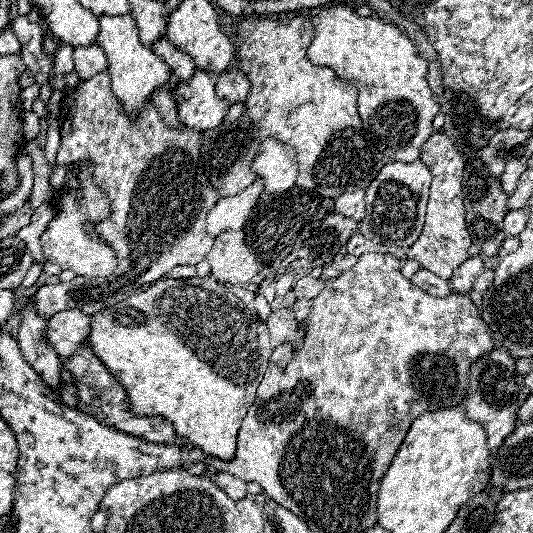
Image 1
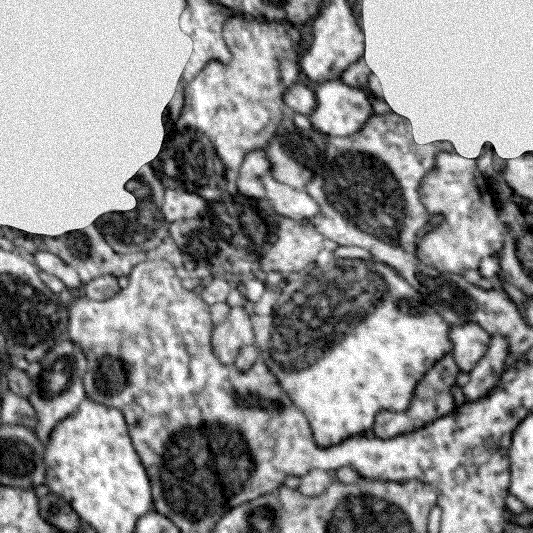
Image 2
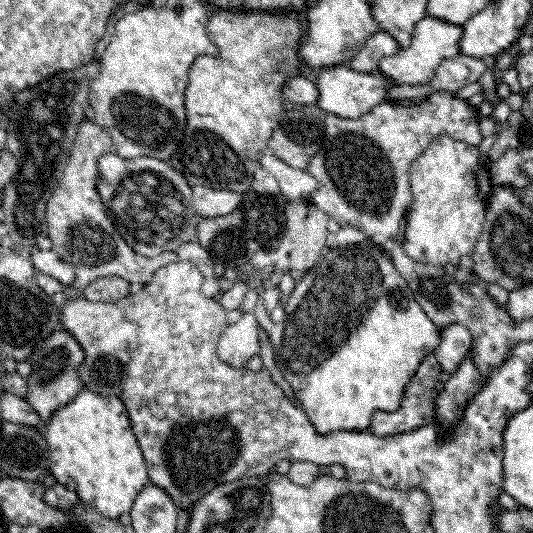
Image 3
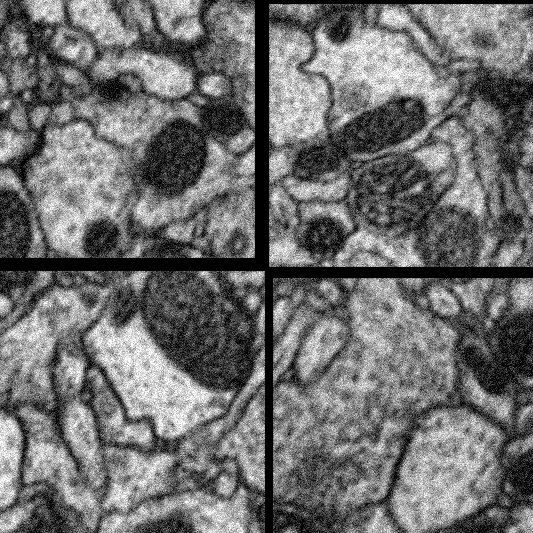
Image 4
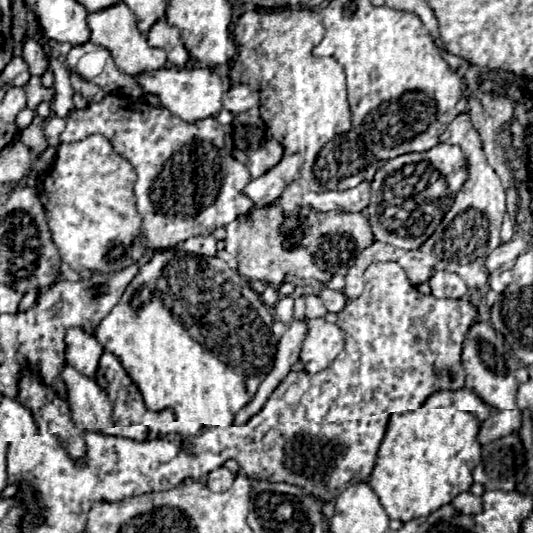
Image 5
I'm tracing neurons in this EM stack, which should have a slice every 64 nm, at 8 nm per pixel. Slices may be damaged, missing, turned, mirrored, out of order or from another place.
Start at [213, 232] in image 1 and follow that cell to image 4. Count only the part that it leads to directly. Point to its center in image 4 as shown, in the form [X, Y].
[277, 166]

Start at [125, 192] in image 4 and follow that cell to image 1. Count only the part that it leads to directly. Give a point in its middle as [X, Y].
[65, 245]

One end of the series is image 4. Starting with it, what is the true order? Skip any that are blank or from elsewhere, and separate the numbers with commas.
4, 5, 3, 2, 1

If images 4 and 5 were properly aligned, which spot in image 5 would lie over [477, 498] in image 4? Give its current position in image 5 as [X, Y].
[449, 485]

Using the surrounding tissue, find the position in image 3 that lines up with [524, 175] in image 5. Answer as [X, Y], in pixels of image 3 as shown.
[27, 184]

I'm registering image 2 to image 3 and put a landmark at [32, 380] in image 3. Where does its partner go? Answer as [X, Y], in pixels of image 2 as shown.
[42, 384]

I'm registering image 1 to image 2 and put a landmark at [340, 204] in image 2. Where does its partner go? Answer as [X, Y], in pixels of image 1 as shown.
[192, 214]

